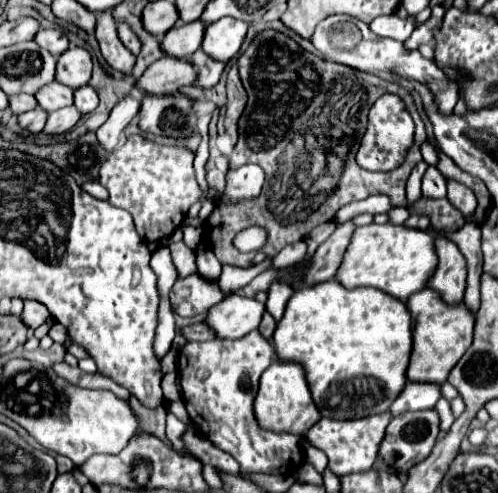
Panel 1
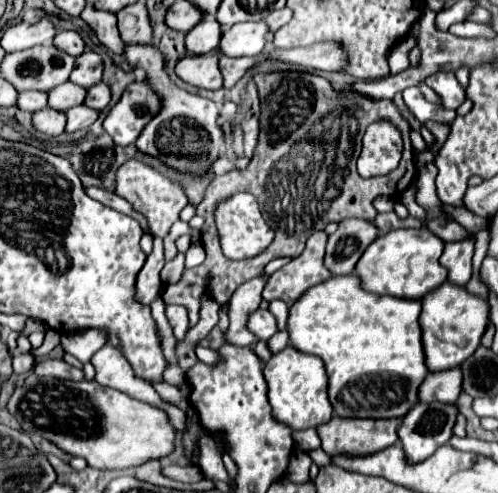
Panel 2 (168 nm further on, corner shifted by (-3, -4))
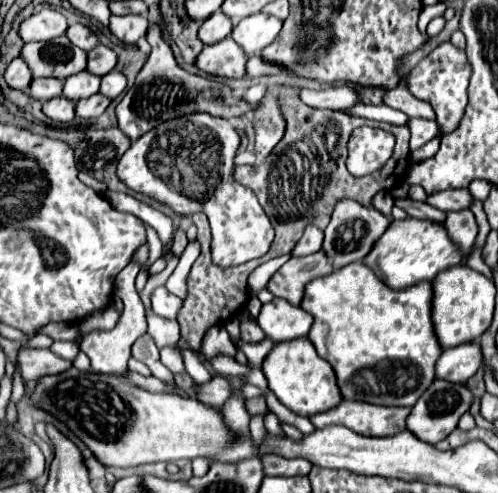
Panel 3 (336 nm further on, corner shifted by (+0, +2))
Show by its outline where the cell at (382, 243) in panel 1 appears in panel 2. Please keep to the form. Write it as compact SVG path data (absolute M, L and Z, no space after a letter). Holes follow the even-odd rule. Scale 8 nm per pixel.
M427 227L389 231L387 235L379 235L379 239L375 239L371 247L367 247L355 267L355 275L361 279L363 289L377 295L421 299L447 281L447 269L439 263L443 245L445 243L431 231L427 231Z

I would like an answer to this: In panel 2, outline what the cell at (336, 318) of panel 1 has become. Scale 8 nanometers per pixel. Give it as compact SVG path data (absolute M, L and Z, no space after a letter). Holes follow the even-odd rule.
M355 275L331 277L327 283L319 283L307 291L299 303L289 309L287 331L291 345L303 353L313 353L323 359L329 375L329 401L339 417L403 417L419 403L419 385L427 377L425 351L419 327L421 301L397 299L377 293L369 293L361 287Z

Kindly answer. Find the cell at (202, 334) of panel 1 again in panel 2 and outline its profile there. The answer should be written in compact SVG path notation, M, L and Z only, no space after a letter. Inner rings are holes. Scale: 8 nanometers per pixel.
M257 277L257 279L251 279L251 281L243 283L243 287L239 287L235 291L235 295L231 297L231 303L229 303L229 331L225 333L229 343L241 345L241 347L253 347L259 341L247 329L247 319L253 311L259 309L263 287L265 287L265 279Z

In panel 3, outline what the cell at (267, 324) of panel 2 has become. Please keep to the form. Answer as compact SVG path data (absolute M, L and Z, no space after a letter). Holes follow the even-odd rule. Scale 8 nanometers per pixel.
M274 299L262 305L262 311L258 315L258 325L268 339L280 343L308 335L308 329L312 325L312 315L308 315L300 307L290 305L284 299Z

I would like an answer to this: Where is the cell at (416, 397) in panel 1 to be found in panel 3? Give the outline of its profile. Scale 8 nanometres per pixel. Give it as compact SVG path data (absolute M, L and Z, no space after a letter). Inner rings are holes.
M464 343L442 351L436 363L436 379L450 383L466 383L482 365L482 351L478 343Z

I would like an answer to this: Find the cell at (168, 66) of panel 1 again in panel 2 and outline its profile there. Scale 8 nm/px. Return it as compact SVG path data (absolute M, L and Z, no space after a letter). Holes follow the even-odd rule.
M217 49L209 55L189 55L185 59L181 59L175 67L175 73L195 85L195 87L203 87L203 89L221 89L223 87L223 75L219 69L219 59L223 57L223 51Z

